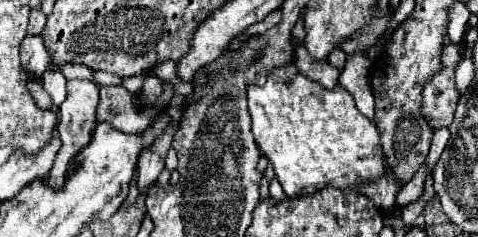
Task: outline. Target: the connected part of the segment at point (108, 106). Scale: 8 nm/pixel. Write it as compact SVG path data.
M101 86L99 92L97 122L109 122L117 130L129 134L141 134L151 124L153 110L139 108L135 98L123 86Z

